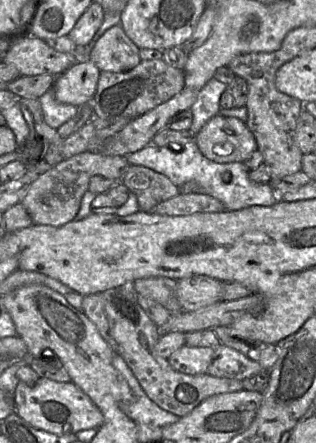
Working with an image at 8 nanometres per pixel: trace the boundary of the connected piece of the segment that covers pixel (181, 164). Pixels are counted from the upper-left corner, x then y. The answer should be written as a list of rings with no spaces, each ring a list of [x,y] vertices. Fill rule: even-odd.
[[[194,141],[173,150],[170,147],[148,146],[126,156],[130,165],[149,168],[165,175],[176,186],[193,181],[199,185],[202,194],[221,201],[226,211],[240,210],[249,206],[271,206],[278,202],[278,196],[268,183],[257,183],[249,178],[249,169],[244,162],[217,163],[205,157]]]

